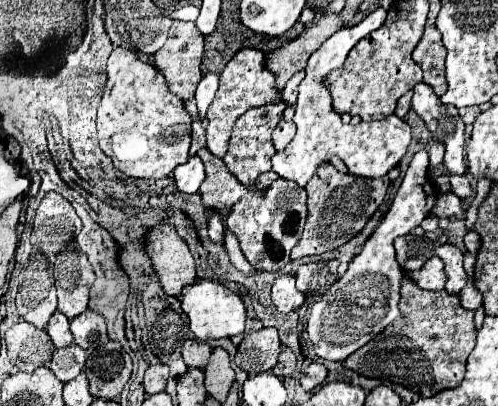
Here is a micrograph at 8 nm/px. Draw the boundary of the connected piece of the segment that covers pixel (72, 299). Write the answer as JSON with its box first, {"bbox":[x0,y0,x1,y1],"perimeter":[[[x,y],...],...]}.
{"bbox":[54,244,94,320],"perimeter":[[[70,244],[54,258],[54,286],[58,290],[58,310],[70,320],[88,308],[88,292],[94,270],[86,254]]]}

